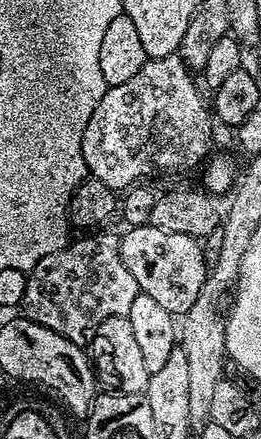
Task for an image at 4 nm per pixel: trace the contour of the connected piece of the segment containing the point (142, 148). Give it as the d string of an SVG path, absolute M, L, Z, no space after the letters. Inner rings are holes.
M178 54L160 59L148 59L129 77L129 81L116 87L108 87L101 97L81 141L81 153L90 178L109 185L112 189L126 189L151 181L154 175L167 175L170 171L191 171L208 158L213 146L213 115L203 104L195 88L192 72L183 66Z

